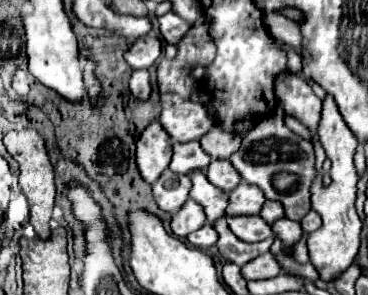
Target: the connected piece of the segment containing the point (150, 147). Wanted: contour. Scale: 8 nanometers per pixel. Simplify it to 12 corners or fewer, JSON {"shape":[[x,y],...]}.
{"shape":[[153,121],[137,139],[137,169],[155,183],[169,167],[171,141]]}

